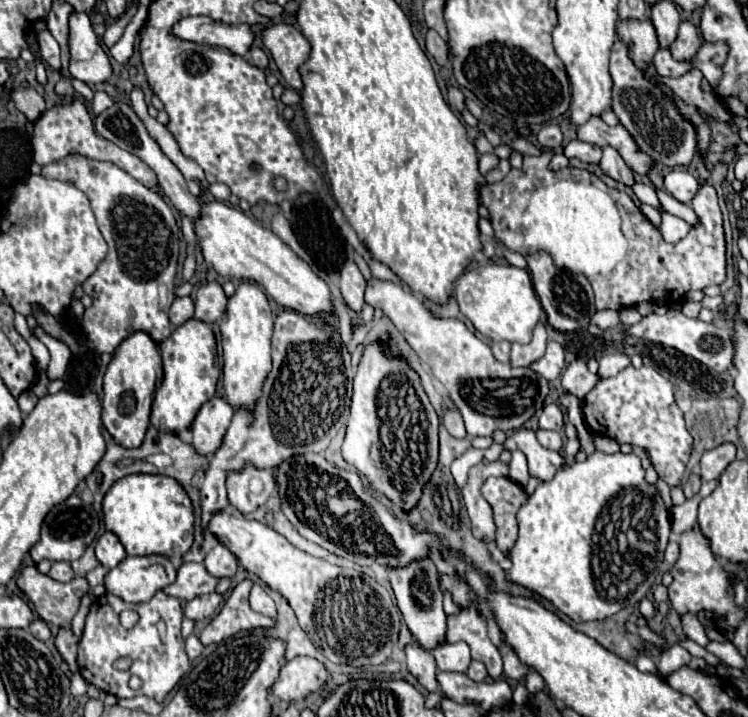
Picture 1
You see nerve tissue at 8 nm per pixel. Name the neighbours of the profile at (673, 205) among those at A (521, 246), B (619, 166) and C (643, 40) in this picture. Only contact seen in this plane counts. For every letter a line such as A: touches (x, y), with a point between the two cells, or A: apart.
A: touches (695, 214)
B: apart
C: apart

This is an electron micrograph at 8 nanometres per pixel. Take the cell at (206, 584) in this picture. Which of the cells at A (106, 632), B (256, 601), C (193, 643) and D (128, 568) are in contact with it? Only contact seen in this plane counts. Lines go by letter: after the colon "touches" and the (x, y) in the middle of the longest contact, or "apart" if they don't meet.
A: touches (172, 596)
B: apart
C: apart
D: touches (174, 579)

